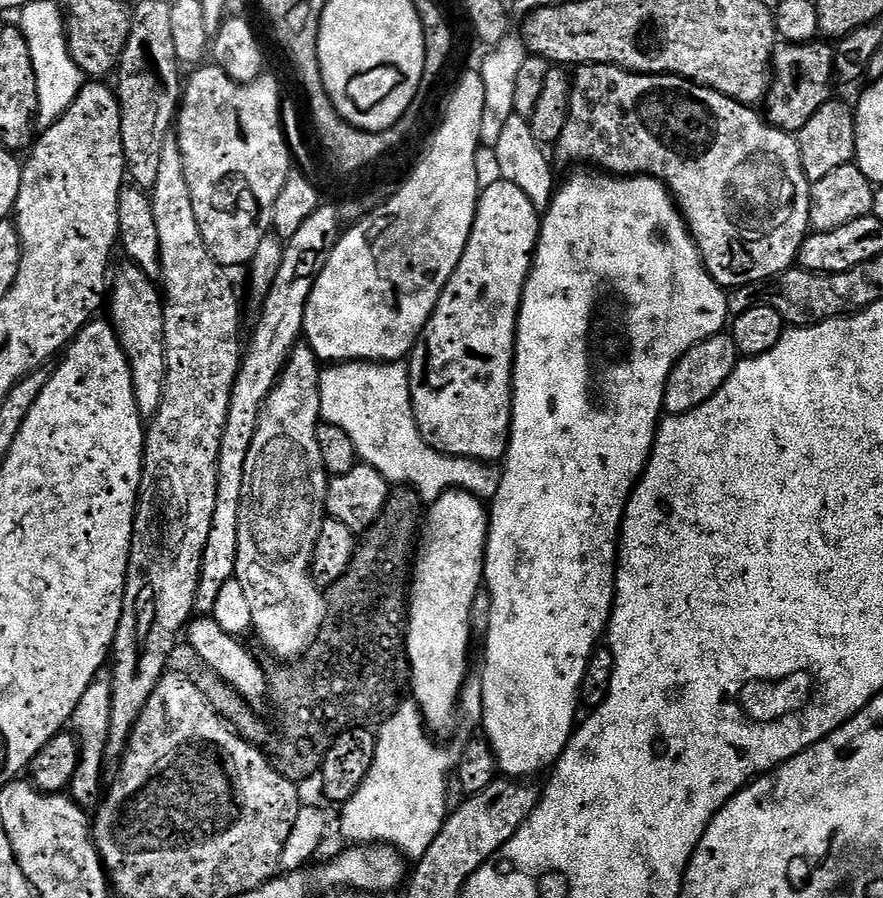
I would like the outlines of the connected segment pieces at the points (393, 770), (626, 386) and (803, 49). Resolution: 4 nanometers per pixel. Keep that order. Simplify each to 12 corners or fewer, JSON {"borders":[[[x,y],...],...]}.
{"borders":[[[414,702],[379,725],[370,774],[339,809],[348,842],[430,850],[451,756]],[[667,186],[540,221],[490,500],[483,735],[547,773],[670,370],[728,292]],[[777,43],[762,112],[798,134],[833,95],[833,45]]]}

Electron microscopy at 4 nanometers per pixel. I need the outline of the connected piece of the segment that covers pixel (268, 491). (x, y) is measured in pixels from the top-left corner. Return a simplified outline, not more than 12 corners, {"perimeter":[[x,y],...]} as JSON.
{"perimeter":[[297,343],[246,454],[234,579],[296,662],[328,617],[321,361]]}

